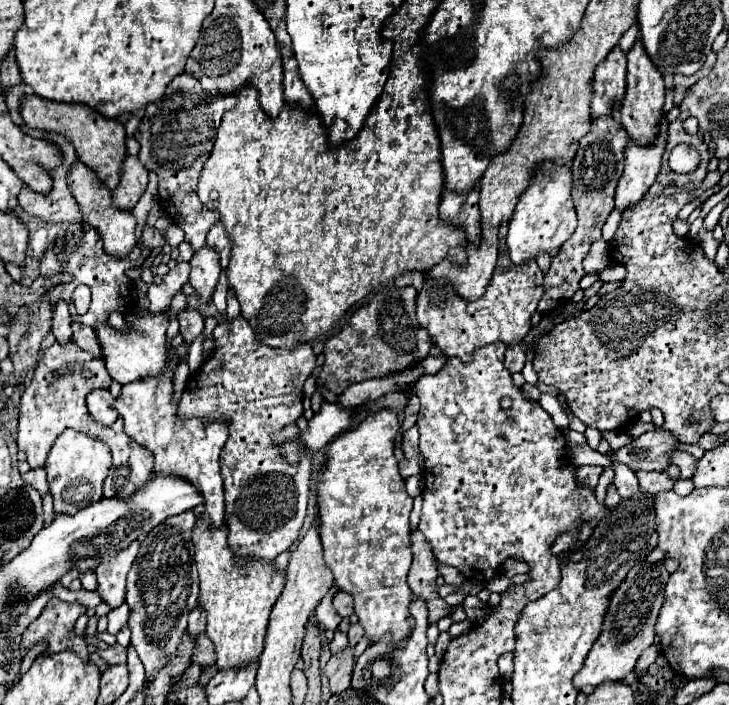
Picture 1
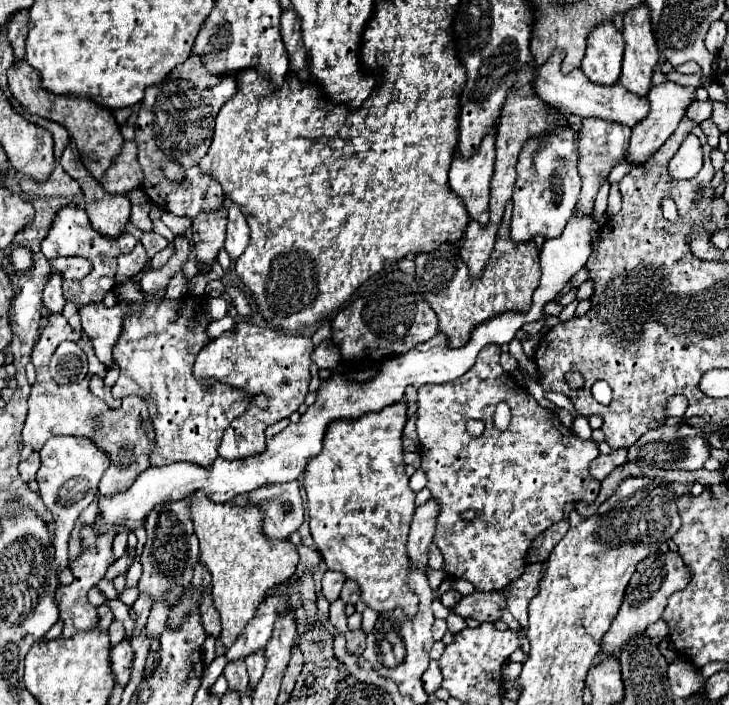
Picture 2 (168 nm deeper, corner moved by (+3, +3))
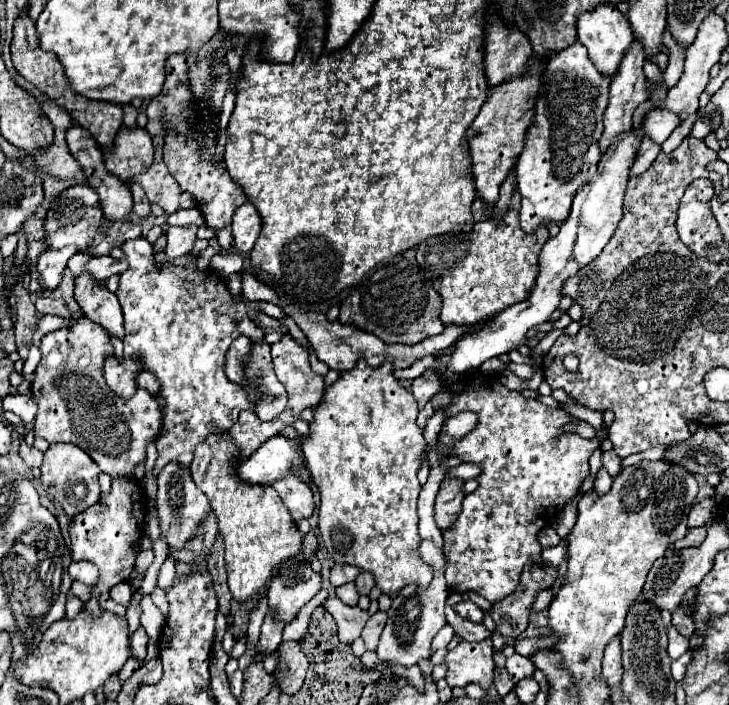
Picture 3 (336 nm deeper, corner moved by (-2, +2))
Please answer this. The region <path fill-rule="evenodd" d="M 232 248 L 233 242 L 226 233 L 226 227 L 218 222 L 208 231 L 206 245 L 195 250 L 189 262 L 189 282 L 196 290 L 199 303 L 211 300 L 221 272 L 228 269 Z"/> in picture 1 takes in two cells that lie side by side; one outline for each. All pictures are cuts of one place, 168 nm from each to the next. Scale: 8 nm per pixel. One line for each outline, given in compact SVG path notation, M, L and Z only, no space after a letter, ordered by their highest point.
M218 222L208 231L206 245L215 248L218 251L220 258L220 266L222 270L228 269L230 257L232 256L233 242L226 233L226 227L222 222Z
M204 245L203 248L195 250L189 264L191 267L189 282L196 290L199 303L208 303L223 271L218 251L211 246Z

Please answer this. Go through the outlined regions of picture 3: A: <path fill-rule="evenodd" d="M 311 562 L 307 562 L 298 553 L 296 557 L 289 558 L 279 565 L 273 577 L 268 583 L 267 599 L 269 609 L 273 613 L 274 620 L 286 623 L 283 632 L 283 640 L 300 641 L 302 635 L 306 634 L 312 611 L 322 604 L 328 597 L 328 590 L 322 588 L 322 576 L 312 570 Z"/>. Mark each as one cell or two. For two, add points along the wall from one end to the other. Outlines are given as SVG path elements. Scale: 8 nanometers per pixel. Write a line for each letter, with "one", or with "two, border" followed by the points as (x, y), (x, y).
A: two, border (322, 588), (303, 606), (286, 623)

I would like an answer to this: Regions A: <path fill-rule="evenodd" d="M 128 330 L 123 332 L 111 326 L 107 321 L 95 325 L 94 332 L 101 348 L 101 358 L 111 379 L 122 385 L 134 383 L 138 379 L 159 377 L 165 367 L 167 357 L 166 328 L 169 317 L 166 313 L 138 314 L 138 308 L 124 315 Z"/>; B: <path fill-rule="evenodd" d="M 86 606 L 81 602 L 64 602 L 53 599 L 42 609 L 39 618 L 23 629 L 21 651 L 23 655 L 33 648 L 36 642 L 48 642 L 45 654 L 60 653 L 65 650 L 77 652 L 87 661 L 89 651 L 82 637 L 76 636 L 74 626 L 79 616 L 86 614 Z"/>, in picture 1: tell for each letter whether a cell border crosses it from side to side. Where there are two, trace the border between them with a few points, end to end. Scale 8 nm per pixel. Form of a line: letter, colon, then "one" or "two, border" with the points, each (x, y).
A: one
B: one

